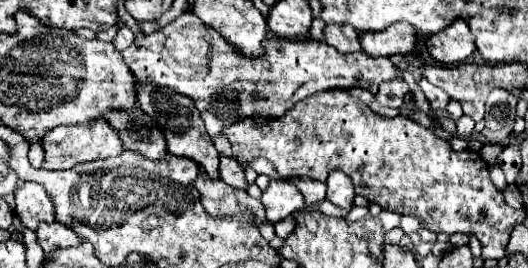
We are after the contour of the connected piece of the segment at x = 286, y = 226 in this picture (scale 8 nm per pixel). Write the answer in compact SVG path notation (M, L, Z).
M290 216L288 219L284 219L284 221L274 223L274 227L276 227L276 235L278 237L288 237L288 235L294 231L296 221L292 216Z

